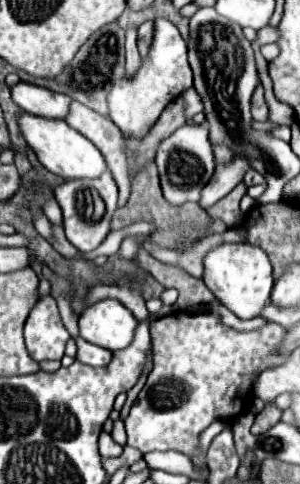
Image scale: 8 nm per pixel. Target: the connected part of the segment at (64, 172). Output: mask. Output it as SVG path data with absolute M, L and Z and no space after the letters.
M22 115L20 129L26 143L38 155L38 161L50 173L62 179L98 179L104 171L108 171L108 165L98 147L92 141L88 141L84 135L80 135L76 129L70 129L66 121L52 121L52 119L46 121L46 119L36 119L34 115Z

